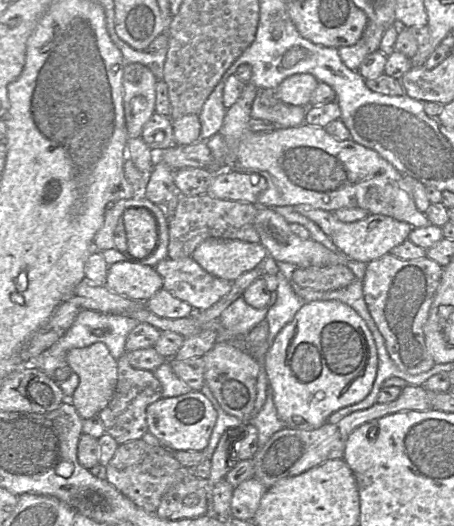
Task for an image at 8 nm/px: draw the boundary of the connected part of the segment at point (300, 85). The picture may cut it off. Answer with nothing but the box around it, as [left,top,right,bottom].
[275,74,319,108]

